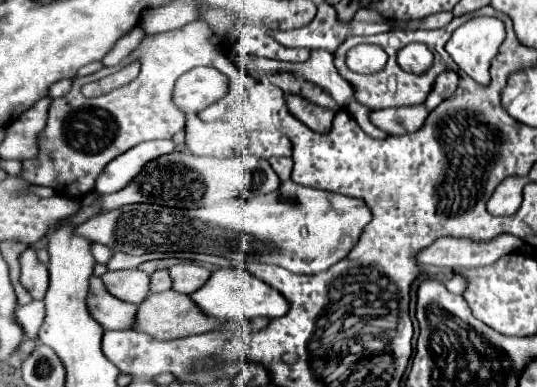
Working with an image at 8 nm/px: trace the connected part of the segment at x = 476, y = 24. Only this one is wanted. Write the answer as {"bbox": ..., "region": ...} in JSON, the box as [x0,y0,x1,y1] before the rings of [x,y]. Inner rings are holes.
{"bbox":[445,17,505,83],"region":[[[473,17],[453,31],[445,49],[453,61],[477,83],[489,83],[489,63],[505,39],[505,25],[497,17]]]}

